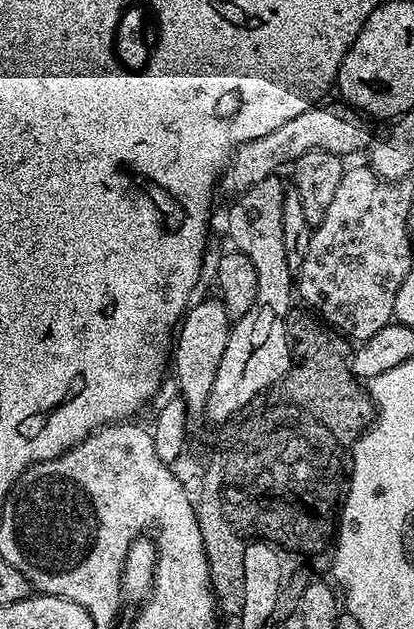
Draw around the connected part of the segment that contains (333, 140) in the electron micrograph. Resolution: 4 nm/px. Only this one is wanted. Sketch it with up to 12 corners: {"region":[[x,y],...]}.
{"region":[[313,106],[235,149],[218,187],[234,198],[306,152],[366,153],[368,117]]}

